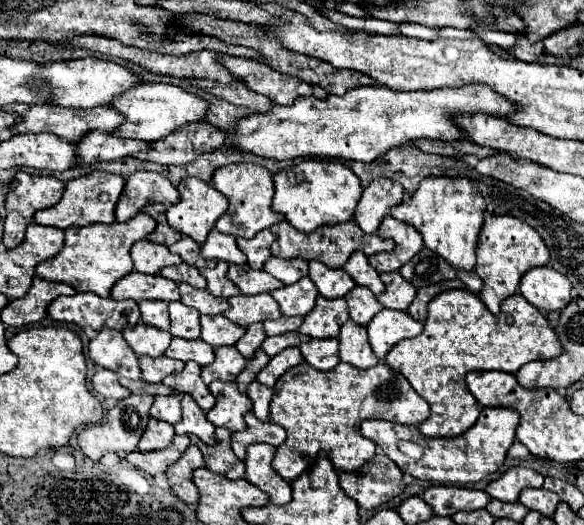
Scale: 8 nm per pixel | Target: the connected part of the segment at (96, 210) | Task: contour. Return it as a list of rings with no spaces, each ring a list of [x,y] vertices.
[[[96,170],[92,174],[70,180],[64,188],[64,196],[60,198],[60,202],[46,208],[46,210],[38,210],[34,214],[34,220],[38,224],[56,226],[56,228],[62,228],[62,230],[66,230],[68,226],[88,226],[88,224],[94,224],[94,222],[110,224],[116,218],[114,208],[116,208],[116,202],[120,198],[120,194],[122,194],[122,188],[124,188],[124,178],[122,176]]]

